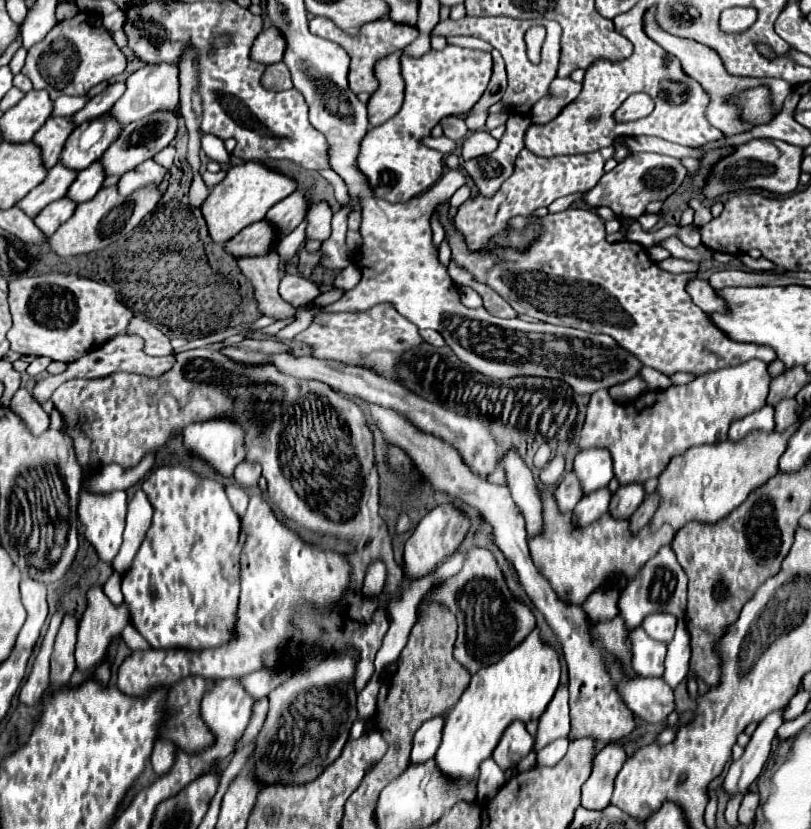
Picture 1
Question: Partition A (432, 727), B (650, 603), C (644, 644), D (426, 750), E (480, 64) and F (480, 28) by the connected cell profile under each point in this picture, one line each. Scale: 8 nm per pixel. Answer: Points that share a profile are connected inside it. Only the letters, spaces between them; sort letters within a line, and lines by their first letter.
A D
B
C
E
F

